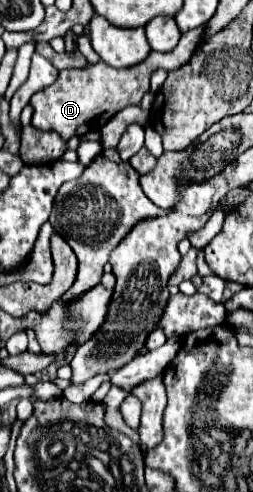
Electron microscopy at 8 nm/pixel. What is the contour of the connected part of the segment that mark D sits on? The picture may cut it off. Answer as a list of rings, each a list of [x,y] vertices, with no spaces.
[[[205,26],[197,28],[197,30],[189,30],[181,36],[179,44],[171,50],[171,52],[151,52],[145,62],[137,64],[137,66],[131,66],[131,68],[113,68],[113,66],[107,66],[105,62],[97,62],[93,66],[87,66],[83,70],[77,70],[77,68],[67,68],[67,70],[61,70],[59,76],[57,76],[57,82],[53,82],[51,86],[47,86],[45,90],[33,94],[31,98],[31,106],[35,108],[33,112],[33,120],[31,124],[39,130],[55,130],[63,140],[69,140],[71,136],[83,136],[83,134],[89,134],[89,132],[99,132],[105,122],[109,118],[113,118],[117,112],[121,112],[123,108],[127,106],[139,106],[139,102],[143,100],[143,96],[149,92],[149,78],[155,70],[163,68],[163,70],[175,70],[179,66],[183,66],[185,62],[189,62],[191,54],[193,54],[193,48],[197,44],[197,38],[201,36],[201,30]]]

